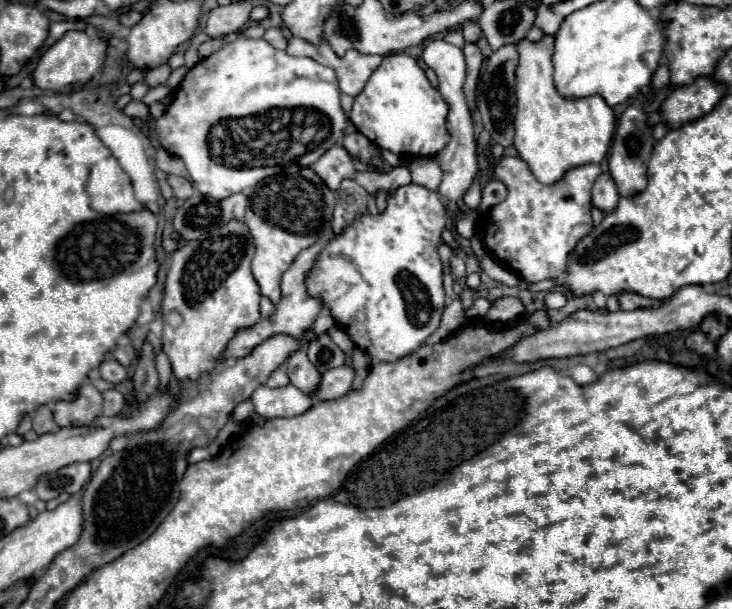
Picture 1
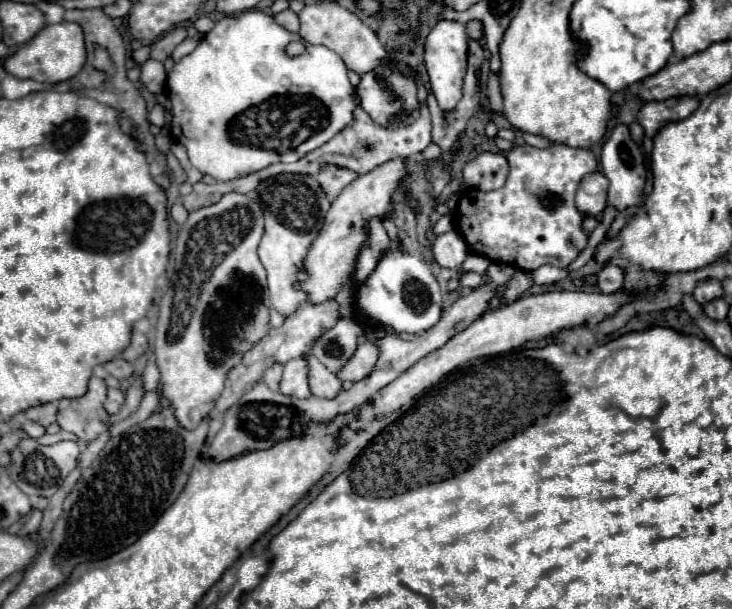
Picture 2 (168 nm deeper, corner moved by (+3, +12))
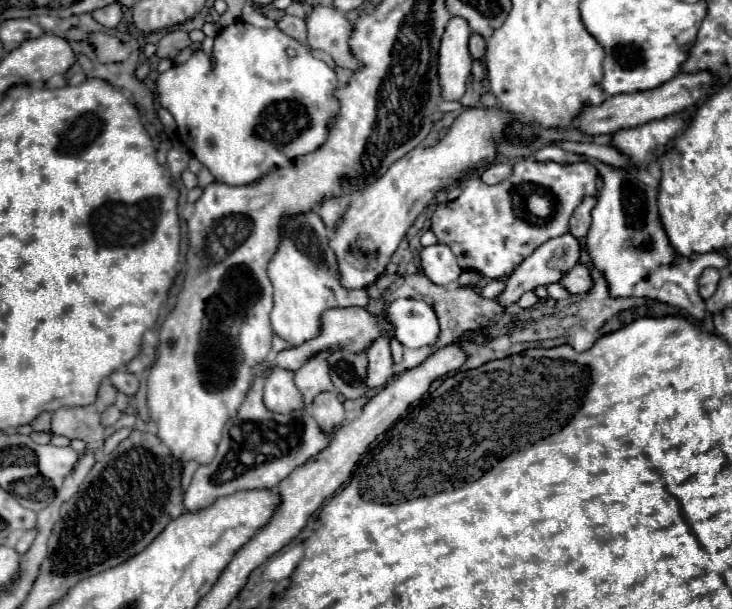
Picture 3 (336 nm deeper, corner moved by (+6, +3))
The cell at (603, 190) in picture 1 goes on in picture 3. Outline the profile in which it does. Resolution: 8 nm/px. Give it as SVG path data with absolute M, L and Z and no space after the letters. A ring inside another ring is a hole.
M584 197L584 201L576 207L576 211L572 213L570 217L570 233L574 237L584 237L590 229L590 211L592 211L592 205L596 205L596 197Z

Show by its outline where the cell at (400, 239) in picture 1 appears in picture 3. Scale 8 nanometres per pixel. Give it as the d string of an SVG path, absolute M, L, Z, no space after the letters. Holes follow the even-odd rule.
M396 297L386 307L388 323L394 327L396 339L408 347L418 349L430 345L438 337L438 319L432 309L422 299L416 297Z

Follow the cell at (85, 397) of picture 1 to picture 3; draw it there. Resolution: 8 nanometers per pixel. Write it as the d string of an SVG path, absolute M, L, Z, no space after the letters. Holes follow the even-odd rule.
M102 383L100 389L98 389L98 399L92 403L92 405L86 405L86 407L64 407L64 409L58 409L54 411L52 415L52 433L58 433L58 435L64 435L68 439L80 439L86 443L86 453L84 457L78 461L78 467L82 467L80 471L82 473L82 481L86 477L86 473L92 469L94 461L96 461L96 453L102 449L104 445L104 425L100 423L100 413L108 407L108 405L114 405L114 399L116 399L116 389L110 385L110 383Z

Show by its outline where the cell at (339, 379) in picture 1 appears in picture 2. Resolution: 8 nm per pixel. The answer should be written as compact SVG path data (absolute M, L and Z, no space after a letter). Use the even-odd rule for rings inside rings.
M363 340L355 352L355 356L347 362L347 366L341 368L341 372L337 374L341 380L351 380L351 382L359 382L363 378L367 378L371 374L371 370L375 368L375 360L379 358L379 348L375 342L371 340Z

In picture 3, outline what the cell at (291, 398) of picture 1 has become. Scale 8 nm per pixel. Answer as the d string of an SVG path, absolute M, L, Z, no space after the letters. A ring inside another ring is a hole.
M328 351L318 353L316 357L308 359L296 373L294 373L294 383L300 389L302 401L308 407L312 403L312 399L316 397L316 393L328 389L334 391L330 377L328 377L328 363L326 363Z

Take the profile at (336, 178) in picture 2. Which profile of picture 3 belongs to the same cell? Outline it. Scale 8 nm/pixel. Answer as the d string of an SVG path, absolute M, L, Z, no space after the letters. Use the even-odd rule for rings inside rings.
M346 195L330 197L330 199L324 199L320 203L316 213L320 213L320 217L328 225L328 229L332 229L332 225L336 225L336 217L340 217L340 213L344 213L346 207L348 207L348 197Z

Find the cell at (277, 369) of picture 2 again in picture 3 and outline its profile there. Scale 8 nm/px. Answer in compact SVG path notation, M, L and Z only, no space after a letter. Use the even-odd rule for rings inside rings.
M274 369L264 383L264 405L276 413L290 413L292 409L302 409L300 391L292 381L294 373L286 369Z

